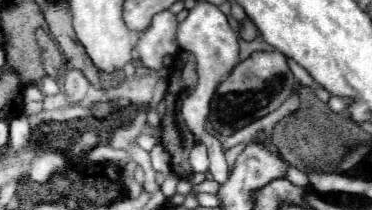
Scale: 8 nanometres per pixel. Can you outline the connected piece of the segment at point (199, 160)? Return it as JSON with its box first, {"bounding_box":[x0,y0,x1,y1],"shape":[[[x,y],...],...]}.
{"bounding_box":[190,144,208,172],"shape":[[[196,144],[190,154],[190,166],[194,172],[208,172],[208,152],[204,144]]]}

